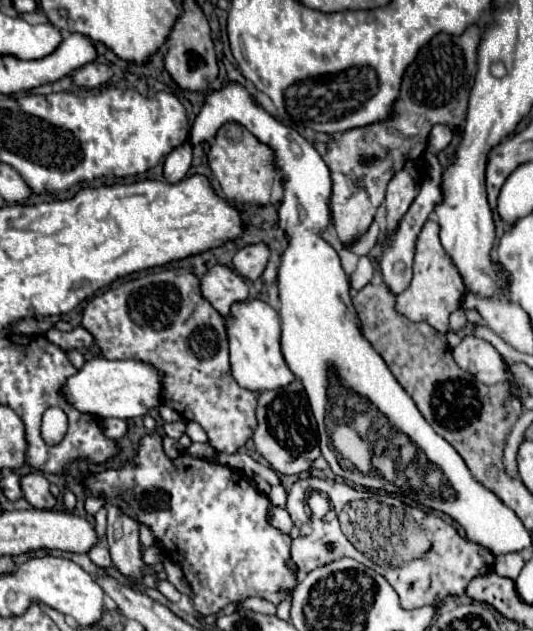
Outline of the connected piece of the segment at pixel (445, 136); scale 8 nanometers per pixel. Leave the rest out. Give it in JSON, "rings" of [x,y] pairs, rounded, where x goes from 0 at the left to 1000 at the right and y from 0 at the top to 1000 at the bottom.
{"rings":[[[816,197],[809,203],[809,212],[805,212],[805,225],[801,225],[801,238],[812,241],[812,244],[824,244],[827,238],[835,238],[842,231],[850,219],[850,209],[842,200],[835,197]]]}

